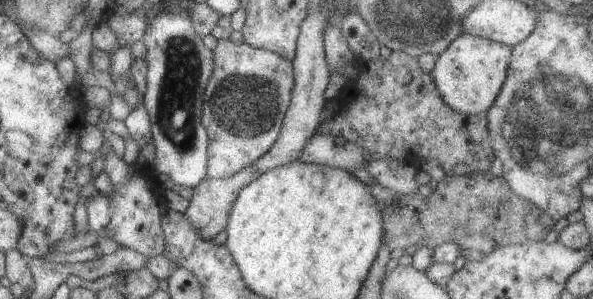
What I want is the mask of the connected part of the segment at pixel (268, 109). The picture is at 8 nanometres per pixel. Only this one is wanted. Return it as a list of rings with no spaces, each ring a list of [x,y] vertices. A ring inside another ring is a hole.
[[[222,38],[215,53],[217,67],[207,88],[203,121],[211,138],[209,177],[225,179],[274,148],[284,128],[295,78],[293,61],[276,51]]]

